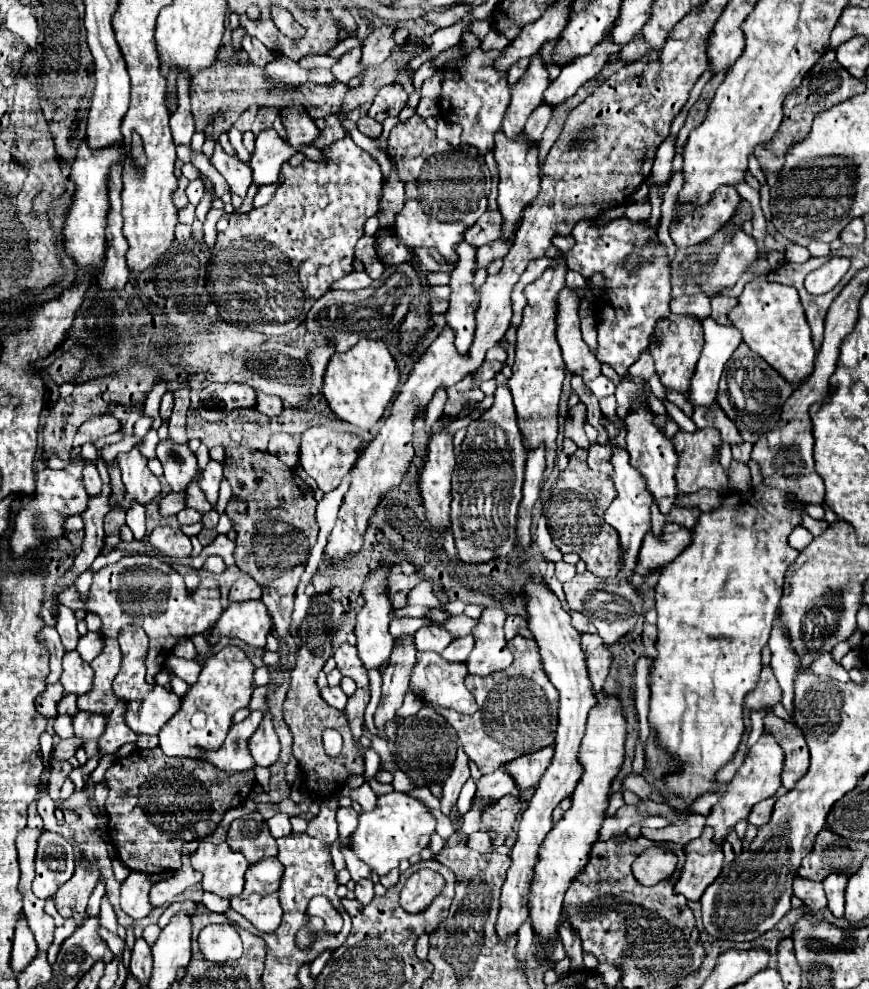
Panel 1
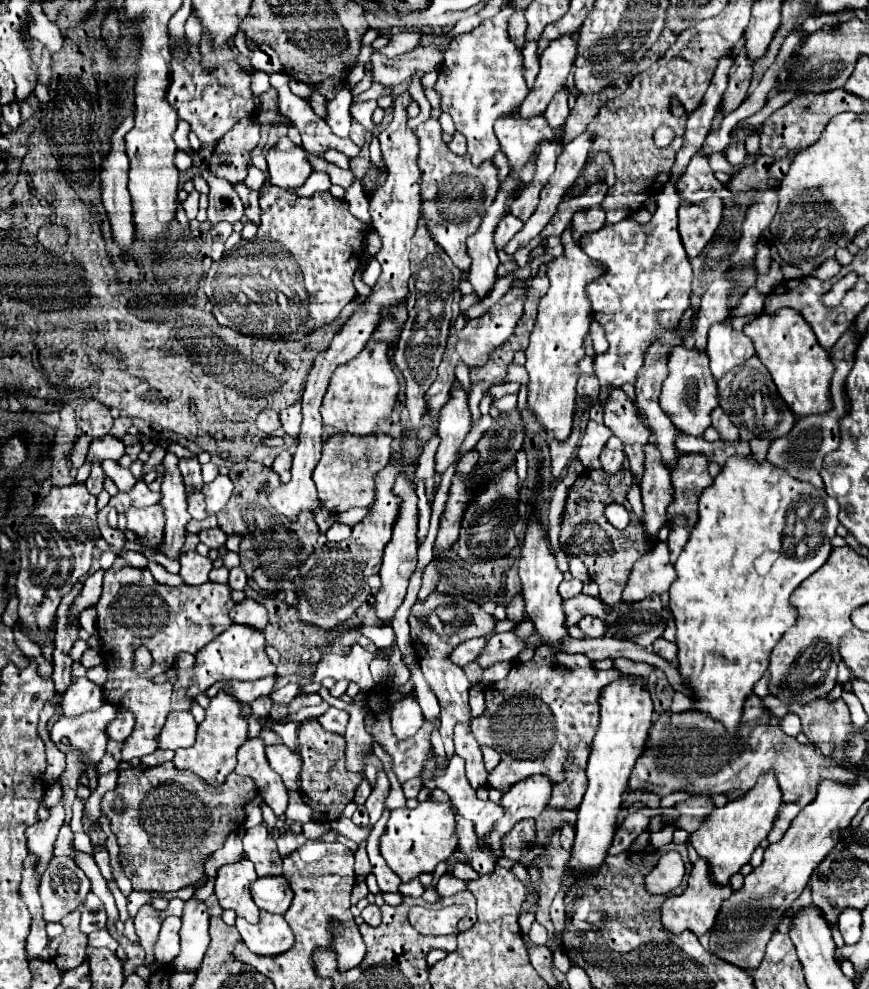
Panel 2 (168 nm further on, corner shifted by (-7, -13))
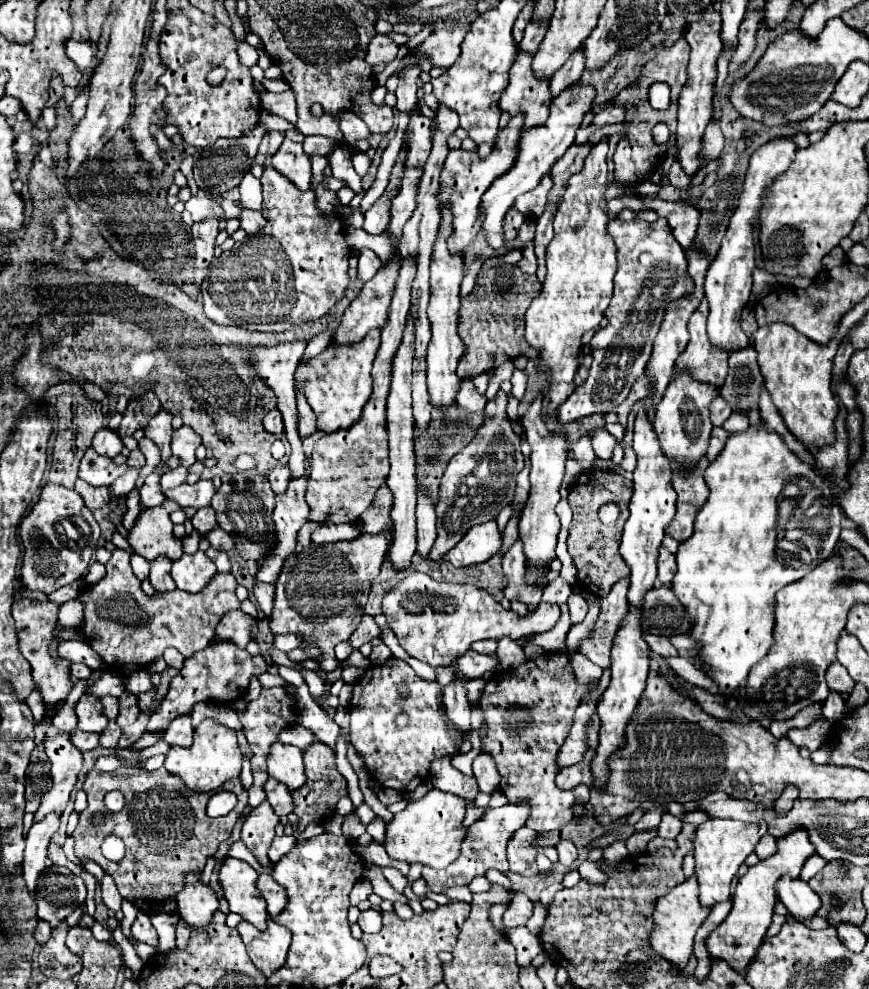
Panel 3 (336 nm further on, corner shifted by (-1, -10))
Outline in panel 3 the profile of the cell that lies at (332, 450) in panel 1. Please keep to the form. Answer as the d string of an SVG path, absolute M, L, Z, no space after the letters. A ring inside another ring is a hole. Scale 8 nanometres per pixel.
M402 260L396 292L390 306L388 324L382 330L382 344L372 368L374 392L364 406L360 422L350 430L338 430L334 434L324 434L316 444L310 458L310 476L306 488L306 502L310 506L310 520L340 524L354 524L358 516L370 506L376 490L386 482L388 476L388 438L386 438L386 398L390 392L390 362L394 360L394 350L402 342L402 330L406 328L408 308L410 308L410 286L416 276L416 264L412 260Z

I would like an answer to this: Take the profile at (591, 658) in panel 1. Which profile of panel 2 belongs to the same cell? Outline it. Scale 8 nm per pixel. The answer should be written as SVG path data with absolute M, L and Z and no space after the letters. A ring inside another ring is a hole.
M548 647L536 649L532 661L528 661L528 663L516 661L504 681L498 681L498 683L490 685L490 687L484 691L484 693L486 693L486 707L488 707L488 711L484 711L484 713L492 713L492 715L490 715L490 717L488 717L488 715L482 715L482 717L478 717L478 719L472 719L472 733L474 733L474 737L478 739L478 743L496 749L496 751L500 753L500 757L502 757L502 763L488 775L488 785L494 787L494 789L500 789L502 793L506 793L506 791L510 791L512 785L516 785L518 781L522 781L522 779L526 779L526 777L530 777L530 775L546 775L546 777L550 779L552 789L551 799L548 805L550 805L552 809L574 809L574 811L576 811L576 809L580 807L580 801L582 801L584 791L586 791L586 759L588 759L588 753L591 751L592 741L599 724L600 705L598 705L598 699L600 699L600 693L602 693L604 685L612 683L612 681L614 681L616 677L620 677L620 675L622 675L622 673L618 673L616 669L608 669L608 671L598 671L598 669L594 669L594 667L592 667L592 661L590 661L586 655L566 654L563 652L555 653L552 649L548 649Z

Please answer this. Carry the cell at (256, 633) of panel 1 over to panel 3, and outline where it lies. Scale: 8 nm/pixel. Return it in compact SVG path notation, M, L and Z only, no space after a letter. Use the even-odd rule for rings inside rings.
M210 642L210 646L206 646L206 650L200 650L190 660L184 662L184 668L178 672L178 676L174 676L168 694L164 696L160 706L154 710L146 730L148 732L166 730L170 720L174 720L180 714L190 714L192 704L196 704L196 702L208 702L208 700L216 700L222 704L234 702L244 696L244 692L250 684L250 678L258 676L266 670L268 670L268 664L266 664L264 656L252 656L246 650L234 646L234 642Z

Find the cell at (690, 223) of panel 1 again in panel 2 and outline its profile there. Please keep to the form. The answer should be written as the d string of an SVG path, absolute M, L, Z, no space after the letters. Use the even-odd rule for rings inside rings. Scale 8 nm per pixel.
M710 197L700 203L682 201L678 209L680 237L686 247L688 257L696 257L704 245L712 239L714 231L722 221L722 201L718 197Z

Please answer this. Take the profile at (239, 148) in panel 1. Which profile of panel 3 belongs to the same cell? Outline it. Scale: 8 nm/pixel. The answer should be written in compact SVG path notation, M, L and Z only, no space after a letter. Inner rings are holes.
M246 172L244 178L242 178L242 184L238 188L240 188L240 202L242 202L242 206L260 210L260 204L262 204L262 184L260 184L258 178L252 176L250 172Z

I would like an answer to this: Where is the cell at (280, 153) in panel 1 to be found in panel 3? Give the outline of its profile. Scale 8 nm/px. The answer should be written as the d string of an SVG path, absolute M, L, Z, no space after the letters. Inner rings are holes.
M286 138L278 152L272 156L272 168L286 176L300 190L310 188L310 158L304 154L302 144L290 142Z

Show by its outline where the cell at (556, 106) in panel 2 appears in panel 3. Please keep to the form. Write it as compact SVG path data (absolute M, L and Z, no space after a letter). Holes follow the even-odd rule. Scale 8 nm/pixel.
M582 48L576 50L576 54L572 54L572 58L552 76L550 80L550 94L552 98L558 98L564 90L572 88L574 84L578 84L580 76L584 72L584 54Z

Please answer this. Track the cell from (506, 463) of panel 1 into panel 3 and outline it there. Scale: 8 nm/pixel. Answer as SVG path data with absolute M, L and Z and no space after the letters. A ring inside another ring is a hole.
M492 518L490 522L472 526L464 534L464 538L446 554L446 558L456 568L462 568L462 566L486 562L500 548L502 548L502 534L498 530L496 518Z

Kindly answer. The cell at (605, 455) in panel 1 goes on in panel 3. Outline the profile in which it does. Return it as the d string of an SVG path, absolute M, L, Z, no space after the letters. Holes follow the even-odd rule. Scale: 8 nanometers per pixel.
M596 428L590 434L592 434L592 448L596 452L596 458L610 460L612 458L612 450L618 444L616 438L612 434L608 434L604 428Z

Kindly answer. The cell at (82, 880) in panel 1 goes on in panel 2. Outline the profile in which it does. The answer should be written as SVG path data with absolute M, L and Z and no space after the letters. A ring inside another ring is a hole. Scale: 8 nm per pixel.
M76 909L76 913L66 915L60 923L64 927L64 933L60 937L54 937L48 943L48 953L60 971L68 971L68 969L82 965L82 961L86 959L88 937L82 935L78 929L78 925L80 925L78 909Z

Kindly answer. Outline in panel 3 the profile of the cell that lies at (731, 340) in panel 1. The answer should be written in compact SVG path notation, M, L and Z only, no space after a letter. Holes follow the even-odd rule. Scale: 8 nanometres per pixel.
M776 138L776 140L766 142L752 154L750 168L748 168L748 174L746 174L746 180L742 186L742 194L738 198L738 206L734 210L734 216L730 218L722 246L706 274L704 288L706 288L706 298L710 302L710 314L708 314L708 326L706 326L708 338L710 338L712 346L726 350L728 354L742 350L750 344L748 336L740 328L740 312L748 302L748 296L752 290L752 270L756 268L754 234L752 234L754 222L758 220L758 214L762 212L764 196L766 196L770 182L774 182L776 176L780 176L782 172L788 170L790 162L794 160L794 152L796 152L796 144L792 140Z

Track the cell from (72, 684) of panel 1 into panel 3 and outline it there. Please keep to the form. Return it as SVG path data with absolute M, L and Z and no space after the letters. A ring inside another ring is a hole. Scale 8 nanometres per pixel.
M84 694L76 708L76 718L78 718L78 730L84 730L84 732L104 732L106 726L108 726L108 720L102 716L102 704L98 698L90 696L90 694Z

